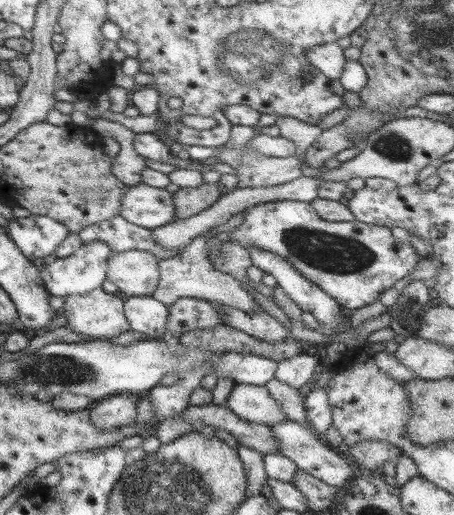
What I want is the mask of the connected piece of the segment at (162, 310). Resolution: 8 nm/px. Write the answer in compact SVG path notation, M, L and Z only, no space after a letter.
M135 296L123 303L123 315L129 329L147 337L159 338L165 333L168 309L151 296Z

